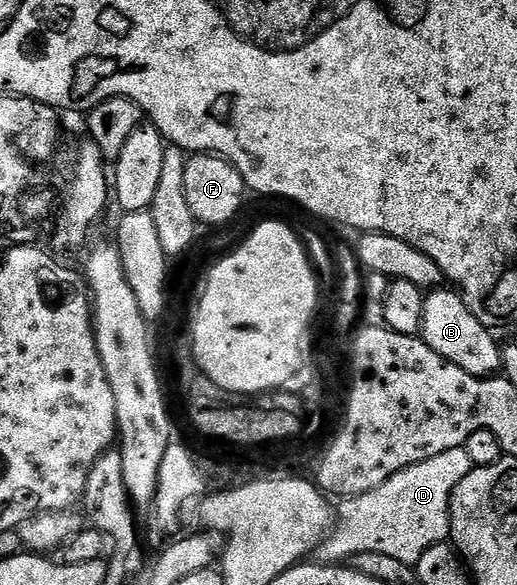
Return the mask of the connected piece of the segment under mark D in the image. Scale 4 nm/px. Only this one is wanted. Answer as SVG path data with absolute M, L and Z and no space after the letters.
M458 446L449 448L449 452L441 452L441 456L433 456L433 460L421 460L421 464L413 464L385 480L377 488L355 498L342 499L337 506L337 517L323 543L317 547L314 557L323 564L343 564L361 552L382 552L385 556L394 556L405 564L414 566L433 548L433 544L441 544L451 537L450 500L451 493L457 488L465 476L473 469L466 448Z

